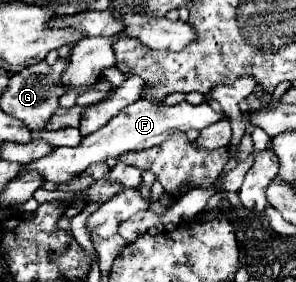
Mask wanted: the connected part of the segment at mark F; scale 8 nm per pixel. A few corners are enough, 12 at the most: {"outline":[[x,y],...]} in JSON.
{"outline":[[140,98],[80,146],[58,146],[22,164],[68,182],[88,166],[202,130],[224,116],[206,102]]}

